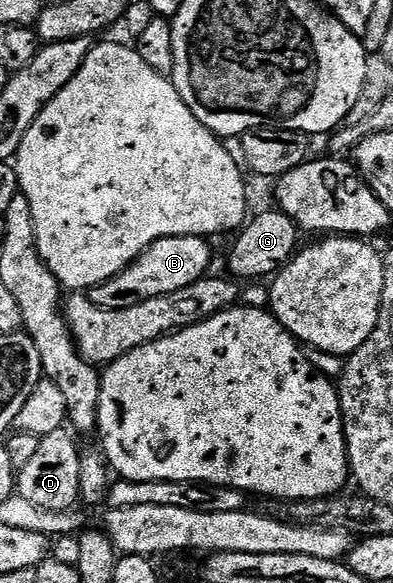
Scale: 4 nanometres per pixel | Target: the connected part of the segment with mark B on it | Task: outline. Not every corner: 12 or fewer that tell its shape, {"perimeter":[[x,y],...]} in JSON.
{"perimeter":[[201,236],[153,242],[121,274],[90,289],[93,306],[193,286],[212,271]]}

